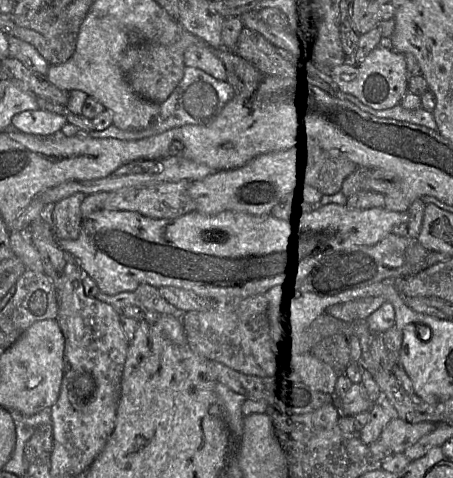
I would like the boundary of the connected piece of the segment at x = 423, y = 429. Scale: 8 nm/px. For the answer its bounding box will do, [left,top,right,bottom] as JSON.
[380,417,436,454]

